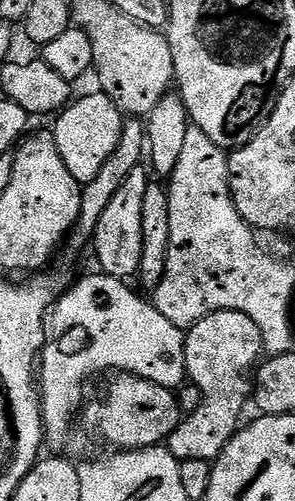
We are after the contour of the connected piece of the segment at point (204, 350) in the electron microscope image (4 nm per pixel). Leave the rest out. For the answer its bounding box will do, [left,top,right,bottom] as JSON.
[168,311,264,461]

